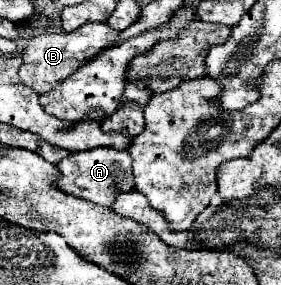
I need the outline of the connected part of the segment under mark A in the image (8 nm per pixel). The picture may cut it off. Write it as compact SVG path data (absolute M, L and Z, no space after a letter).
M95 147L81 153L71 153L63 163L57 163L61 171L59 187L63 193L71 193L79 199L91 201L95 205L111 205L115 201L115 193L127 193L135 189L135 179L131 173L131 155L129 151L119 151L113 147Z

